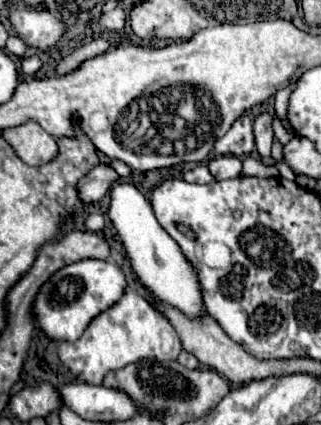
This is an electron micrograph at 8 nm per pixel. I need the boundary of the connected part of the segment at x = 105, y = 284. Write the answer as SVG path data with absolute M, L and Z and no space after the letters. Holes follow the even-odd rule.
M81 260L57 270L39 288L33 300L33 316L37 318L47 338L57 342L63 342L63 340L75 342L97 314L113 306L123 296L125 286L127 286L125 274L117 264L111 264L105 260ZM71 288L73 288L73 298L71 298Z

